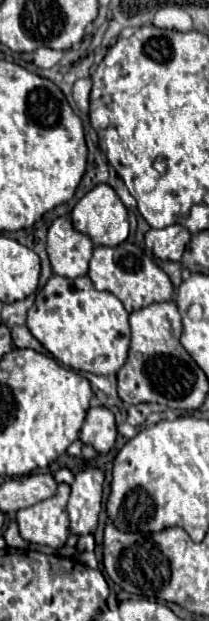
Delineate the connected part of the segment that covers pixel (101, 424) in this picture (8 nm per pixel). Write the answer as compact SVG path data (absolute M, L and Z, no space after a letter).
M90 407L80 431L82 443L92 445L98 453L106 453L112 449L116 435L118 431L112 411L106 407Z

